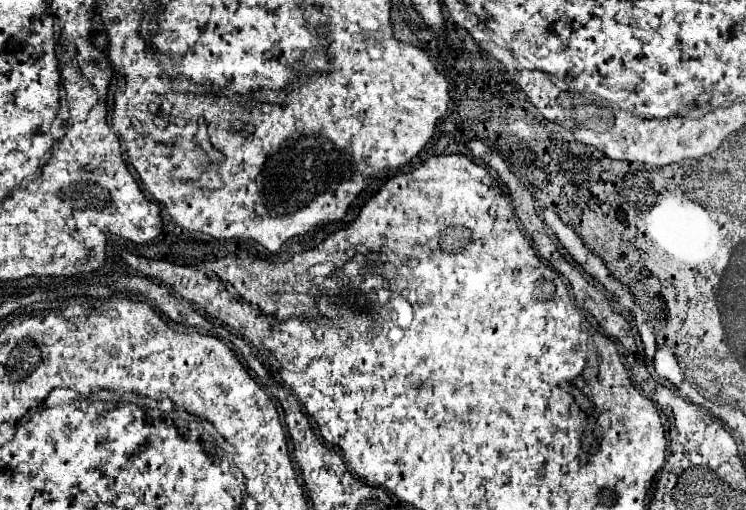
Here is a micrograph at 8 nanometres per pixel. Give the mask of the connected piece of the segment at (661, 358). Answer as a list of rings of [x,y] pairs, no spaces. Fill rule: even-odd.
[[[662,347],[656,351],[656,357],[654,357],[654,369],[656,373],[670,381],[676,389],[682,389],[682,385],[686,383],[686,377],[684,377],[684,371],[682,367],[678,365],[676,357],[674,357],[674,351],[670,347]]]

